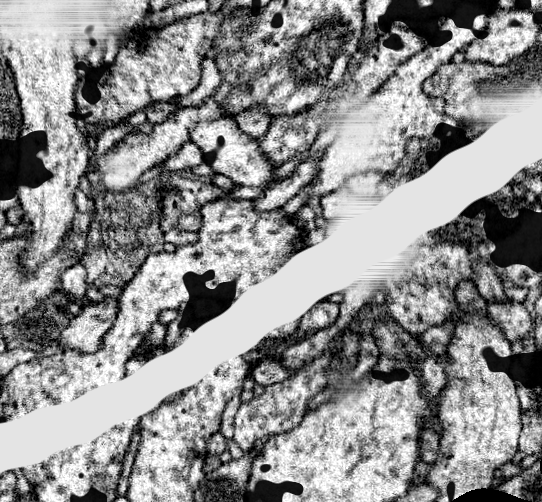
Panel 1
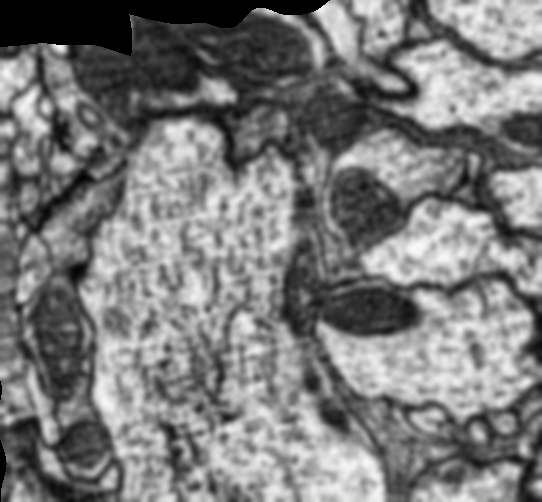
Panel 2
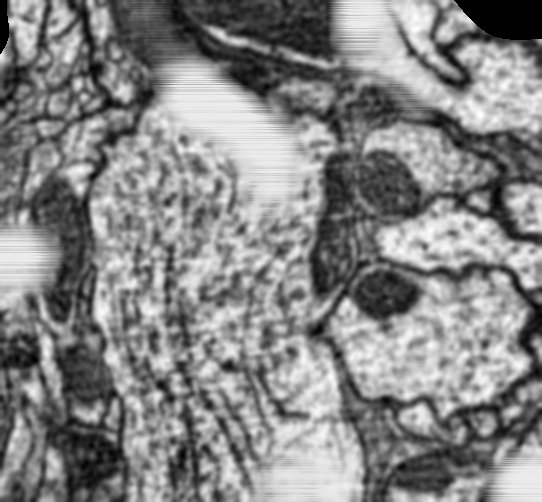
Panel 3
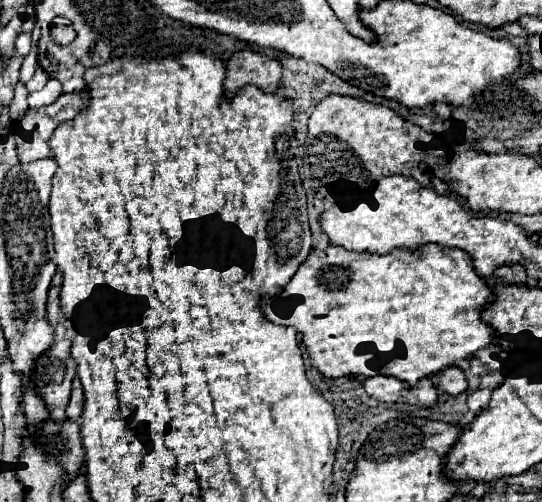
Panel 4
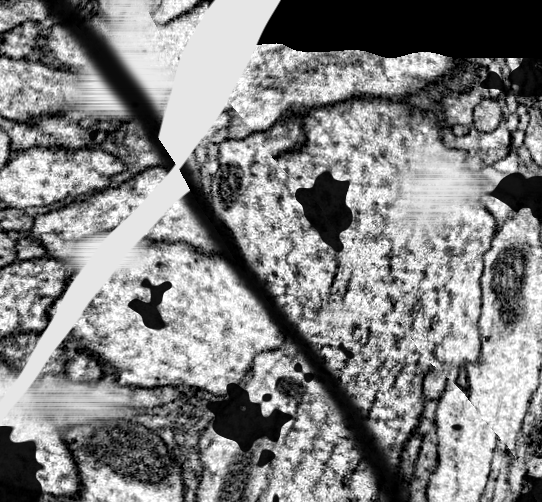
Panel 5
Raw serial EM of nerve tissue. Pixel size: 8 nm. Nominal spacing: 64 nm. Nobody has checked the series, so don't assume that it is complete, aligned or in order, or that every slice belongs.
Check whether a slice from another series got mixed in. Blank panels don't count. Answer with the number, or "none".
1

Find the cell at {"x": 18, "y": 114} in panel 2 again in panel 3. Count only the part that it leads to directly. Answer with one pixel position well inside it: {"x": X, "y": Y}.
{"x": 66, "y": 49}

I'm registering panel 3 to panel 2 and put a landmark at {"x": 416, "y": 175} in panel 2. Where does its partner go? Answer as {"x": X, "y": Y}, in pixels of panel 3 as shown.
{"x": 445, "y": 174}

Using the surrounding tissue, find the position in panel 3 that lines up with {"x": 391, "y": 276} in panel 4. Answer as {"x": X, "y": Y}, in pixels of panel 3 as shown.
{"x": 431, "y": 292}

